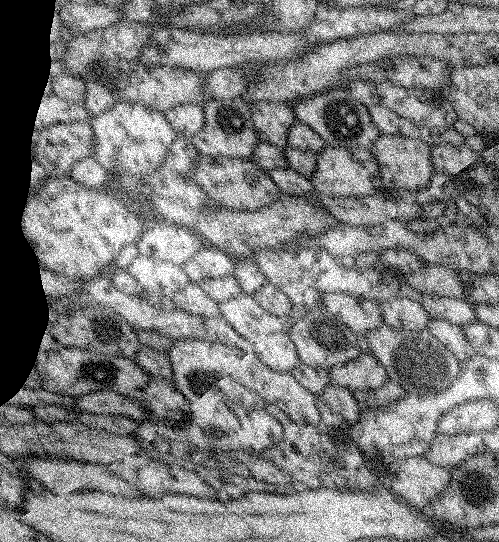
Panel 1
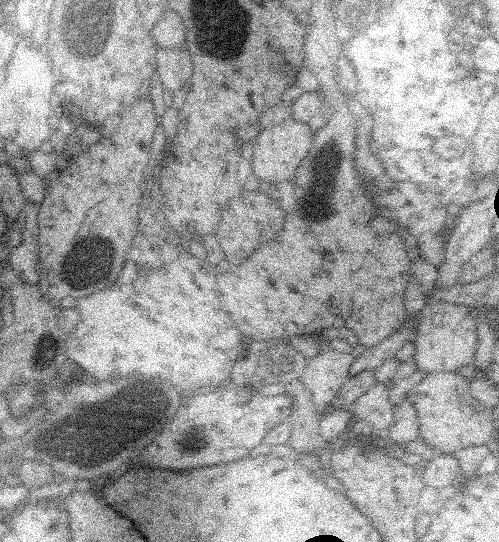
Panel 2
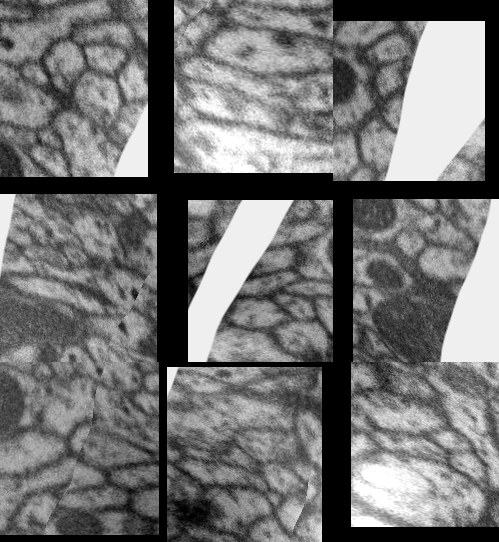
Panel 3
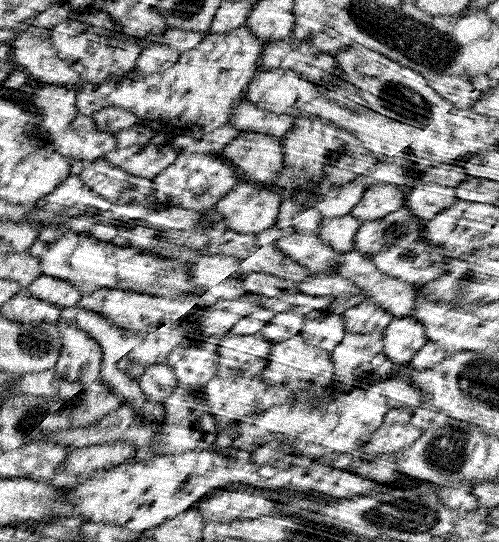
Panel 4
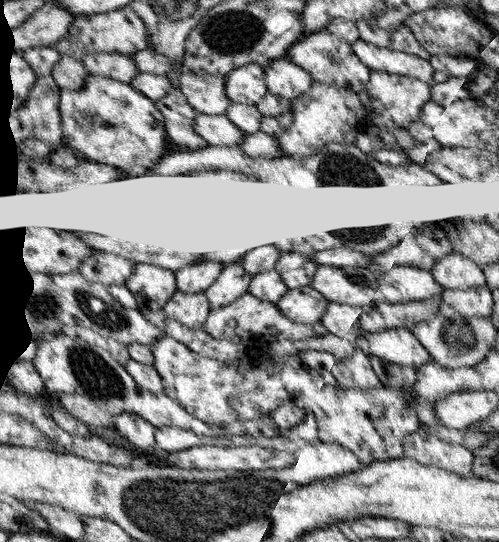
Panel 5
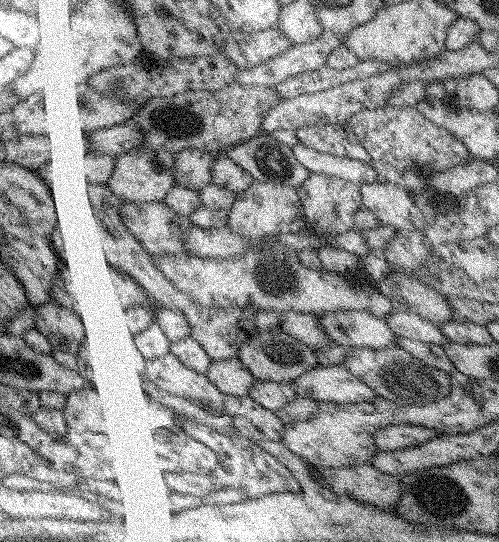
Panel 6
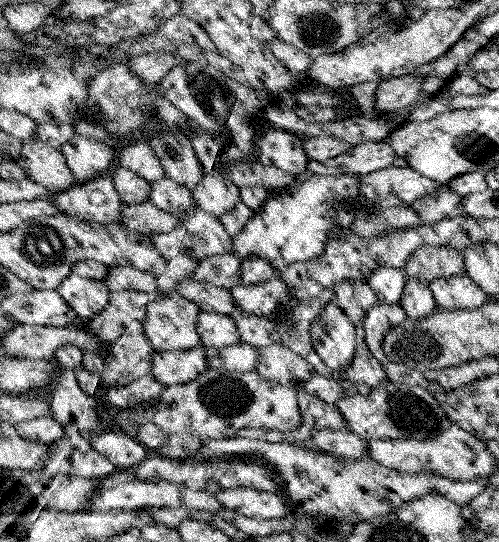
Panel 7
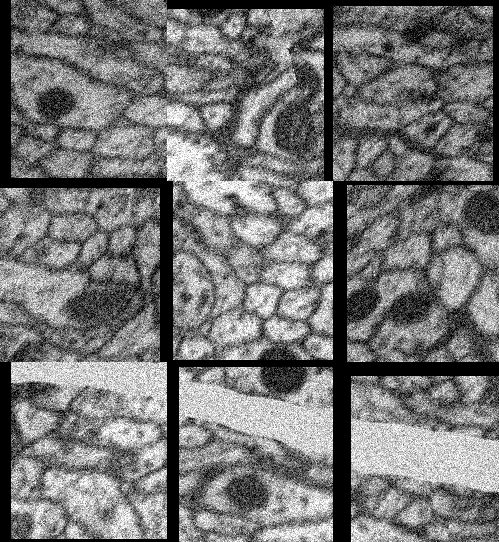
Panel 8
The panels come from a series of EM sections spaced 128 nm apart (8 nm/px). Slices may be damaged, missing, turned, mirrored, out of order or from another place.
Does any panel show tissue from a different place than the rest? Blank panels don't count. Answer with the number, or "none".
2

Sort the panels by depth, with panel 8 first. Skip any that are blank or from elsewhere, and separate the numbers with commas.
8, 7, 4, 3, 5, 6, 1

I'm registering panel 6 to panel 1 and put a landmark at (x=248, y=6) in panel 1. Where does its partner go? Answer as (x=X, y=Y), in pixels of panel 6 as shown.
(x=172, y=61)

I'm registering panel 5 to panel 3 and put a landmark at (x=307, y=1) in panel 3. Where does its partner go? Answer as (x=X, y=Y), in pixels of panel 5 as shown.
(x=481, y=353)

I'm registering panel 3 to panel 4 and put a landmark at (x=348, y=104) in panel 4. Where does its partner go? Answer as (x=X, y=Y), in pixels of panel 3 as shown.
(x=477, y=380)

